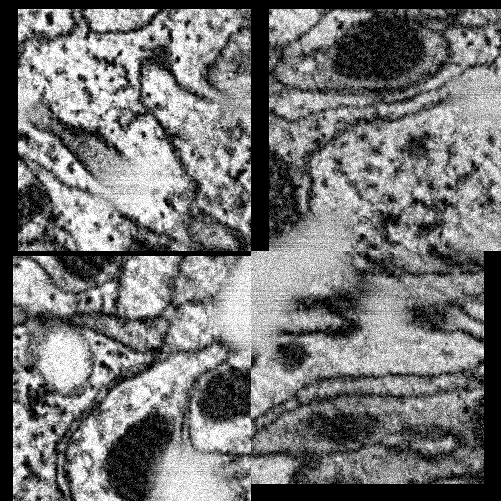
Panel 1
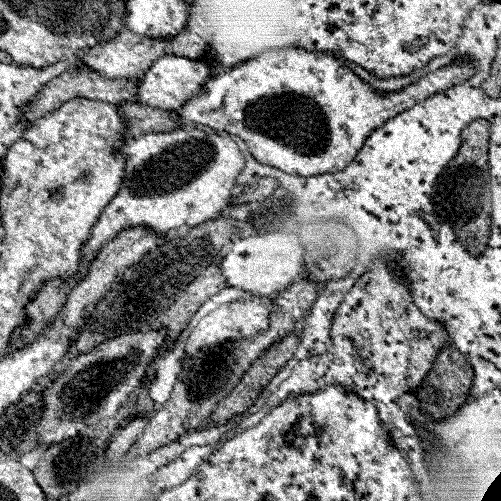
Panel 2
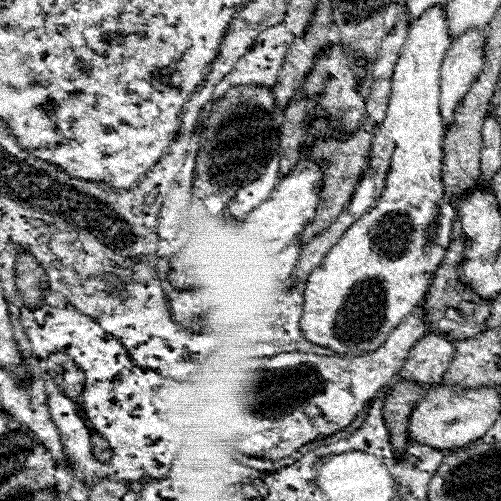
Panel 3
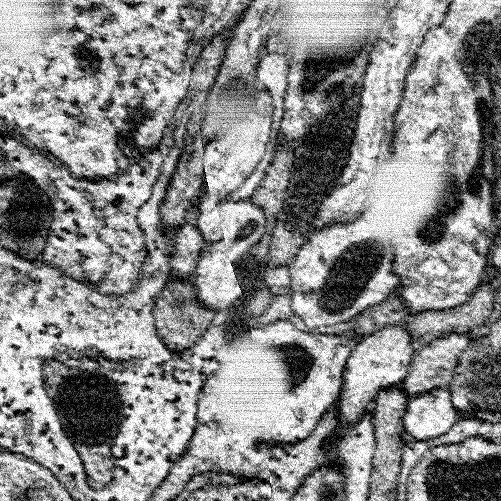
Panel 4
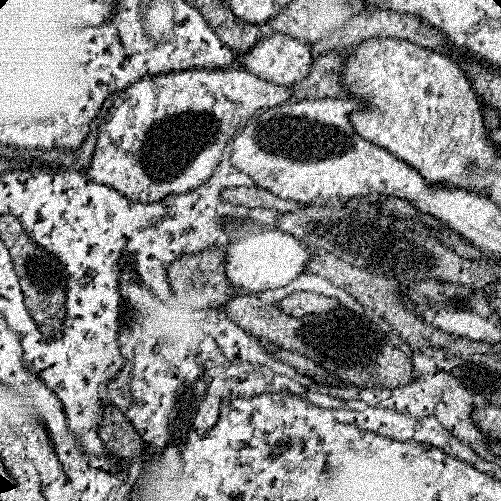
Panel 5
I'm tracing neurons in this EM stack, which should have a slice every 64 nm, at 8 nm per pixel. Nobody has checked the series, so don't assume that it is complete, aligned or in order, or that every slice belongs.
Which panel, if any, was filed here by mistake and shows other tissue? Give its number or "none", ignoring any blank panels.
none

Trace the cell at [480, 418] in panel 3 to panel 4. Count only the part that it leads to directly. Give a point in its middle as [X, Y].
[430, 416]

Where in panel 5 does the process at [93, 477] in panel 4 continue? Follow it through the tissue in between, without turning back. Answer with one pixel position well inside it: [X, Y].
[42, 281]

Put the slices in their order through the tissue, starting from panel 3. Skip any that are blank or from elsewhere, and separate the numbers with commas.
3, 1, 5, 2, 4

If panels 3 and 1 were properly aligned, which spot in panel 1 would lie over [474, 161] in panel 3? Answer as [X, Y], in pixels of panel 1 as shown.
[361, 276]

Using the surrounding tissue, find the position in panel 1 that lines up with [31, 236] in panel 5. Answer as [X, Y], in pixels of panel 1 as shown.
[61, 112]

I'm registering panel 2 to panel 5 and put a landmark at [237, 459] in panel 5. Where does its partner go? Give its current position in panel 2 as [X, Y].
[330, 438]

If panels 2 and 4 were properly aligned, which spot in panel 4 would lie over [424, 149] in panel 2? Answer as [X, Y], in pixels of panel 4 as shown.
[139, 433]

